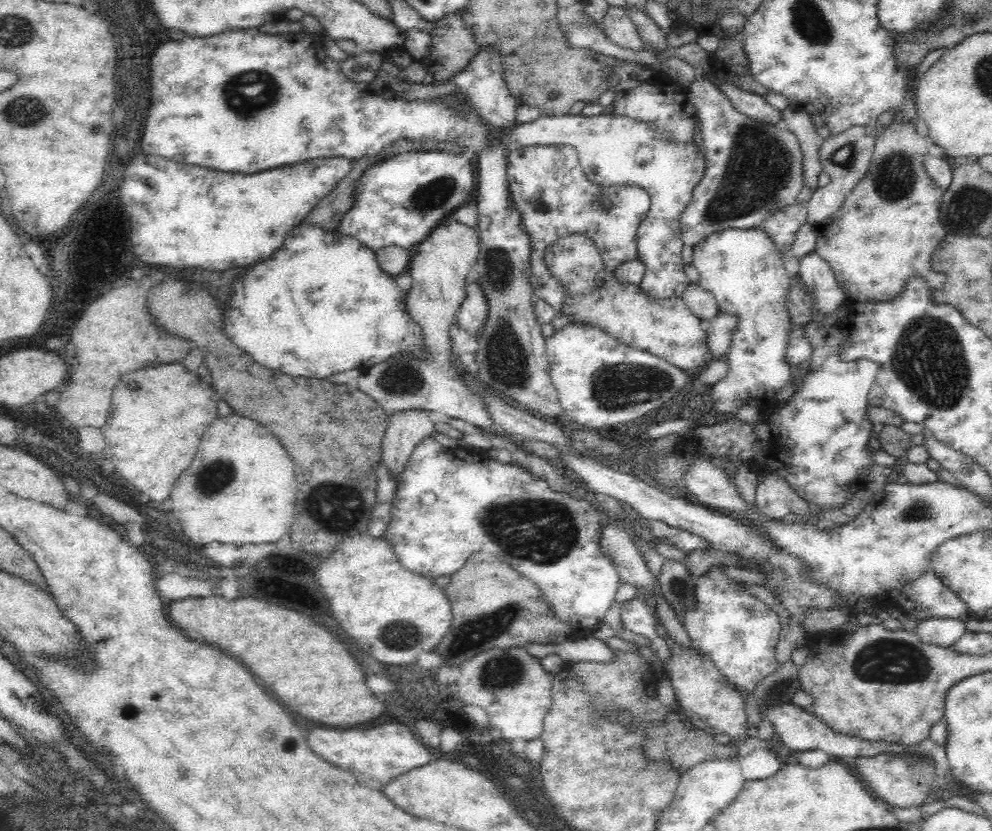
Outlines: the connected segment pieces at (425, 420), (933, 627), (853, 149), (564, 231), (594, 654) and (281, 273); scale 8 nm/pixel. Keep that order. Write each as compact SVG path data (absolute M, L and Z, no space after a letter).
M404 410L392 414L382 446L382 462L386 464L388 472L396 474L400 480L412 450L418 448L426 438L432 438L432 434L434 422L430 420L430 410Z
M930 618L922 620L916 626L916 636L924 644L934 644L940 648L954 648L954 644L964 638L966 620L952 618Z
M852 126L846 132L840 132L840 136L832 136L822 142L820 146L820 160L822 160L822 172L830 176L830 184L824 188L818 188L814 196L808 202L808 224L820 226L826 224L846 202L846 194L854 190L864 176L868 174L874 150L876 150L876 140L878 134L874 128L864 128L864 126Z
M522 146L512 148L506 158L506 176L508 190L516 210L522 216L522 228L530 238L532 250L532 276L530 284L534 288L536 298L548 302L556 314L560 316L564 288L562 282L552 276L550 268L544 264L546 248L570 236L574 232L582 232L590 236L604 260L608 272L616 272L616 268L626 260L638 258L636 234L650 212L652 200L644 188L638 186L600 186L586 180L584 170L580 166L578 152L572 146Z
M578 638L560 644L526 644L526 652L534 658L546 658L548 654L558 654L566 664L574 662L610 662L616 654L596 638Z
M300 222L286 234L278 252L244 270L248 272L232 284L230 302L222 312L224 334L272 372L282 370L298 378L326 378L354 368L368 370L398 354L428 360L430 352L424 344L424 332L406 310L408 290L402 290L394 276L382 272L376 252L354 236Z

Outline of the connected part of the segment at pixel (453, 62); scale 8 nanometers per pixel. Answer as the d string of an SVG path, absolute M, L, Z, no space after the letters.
M454 12L432 24L428 56L420 60L428 74L434 76L434 84L448 84L452 76L466 70L470 60L478 54L478 44L474 42L462 12Z

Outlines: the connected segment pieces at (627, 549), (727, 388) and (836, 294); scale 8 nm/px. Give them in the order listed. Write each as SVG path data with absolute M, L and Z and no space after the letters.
M622 522L606 524L606 526L602 528L600 552L612 558L612 562L614 562L614 566L616 566L616 572L618 572L618 576L620 576L620 582L632 584L632 586L638 588L638 590L640 590L640 588L646 588L646 590L652 590L652 592L656 594L656 602L658 602L658 606L656 606L656 618L658 618L658 624L664 626L664 630L666 630L666 634L668 634L668 642L674 642L674 644L678 644L678 646L682 646L682 648L696 650L696 648L692 646L688 634L686 634L686 628L684 628L682 622L680 622L680 616L676 616L672 604L668 604L666 598L662 596L660 586L658 586L658 582L656 582L656 576L648 570L648 564L646 564L644 558L640 556L638 548L632 544L632 540L630 540L630 536L628 536L628 530L626 530L626 526L622 526Z
M728 228L716 234L710 234L706 240L702 240L698 246L694 246L694 268L698 270L700 278L698 284L710 290L716 296L718 310L728 312L738 316L738 326L736 332L732 334L732 344L728 350L728 372L722 380L718 380L712 386L712 402L714 410L718 414L728 414L732 416L734 410L740 404L754 404L754 400L768 400L774 402L776 394L790 382L790 366L786 362L786 346L790 344L792 336L792 322L786 310L786 294L790 292L790 282L792 276L784 268L786 256L778 252L776 244L762 232L760 228L750 228L750 230L736 230Z
M810 252L800 258L800 278L806 284L806 290L812 294L818 314L828 316L846 302L830 264L818 252Z

